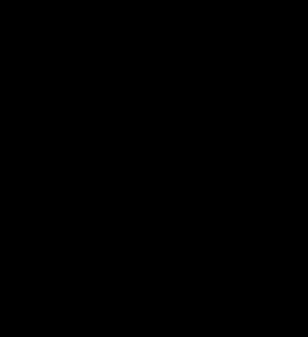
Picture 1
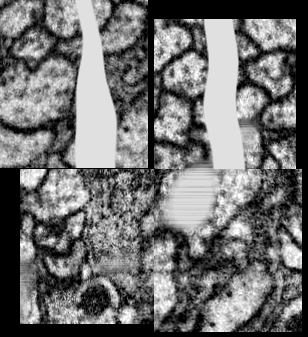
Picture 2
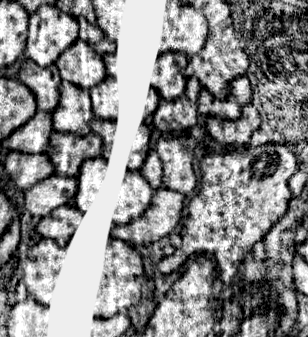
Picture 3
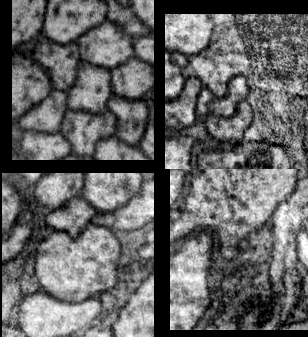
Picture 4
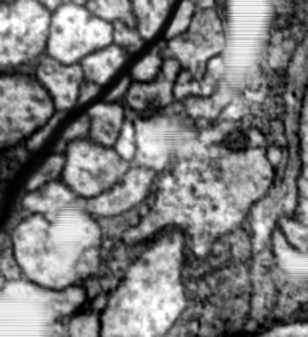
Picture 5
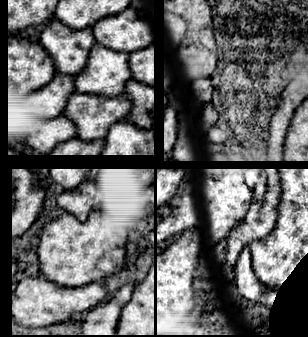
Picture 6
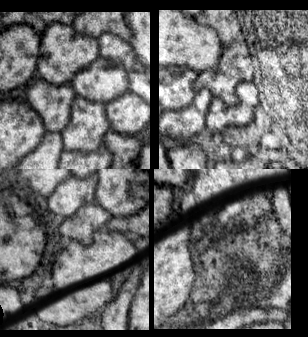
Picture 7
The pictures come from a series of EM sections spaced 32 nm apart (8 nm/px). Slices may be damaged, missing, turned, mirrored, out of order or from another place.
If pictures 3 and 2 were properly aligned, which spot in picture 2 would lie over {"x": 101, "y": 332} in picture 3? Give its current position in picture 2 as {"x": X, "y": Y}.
{"x": 27, "y": 147}

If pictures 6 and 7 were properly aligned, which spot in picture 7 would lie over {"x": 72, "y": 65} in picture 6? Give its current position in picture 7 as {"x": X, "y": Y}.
{"x": 59, "y": 120}

